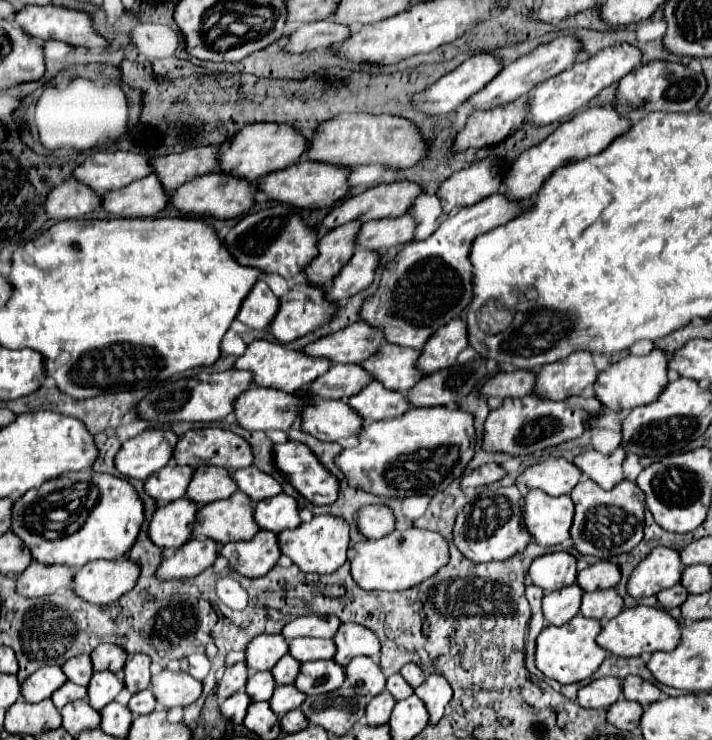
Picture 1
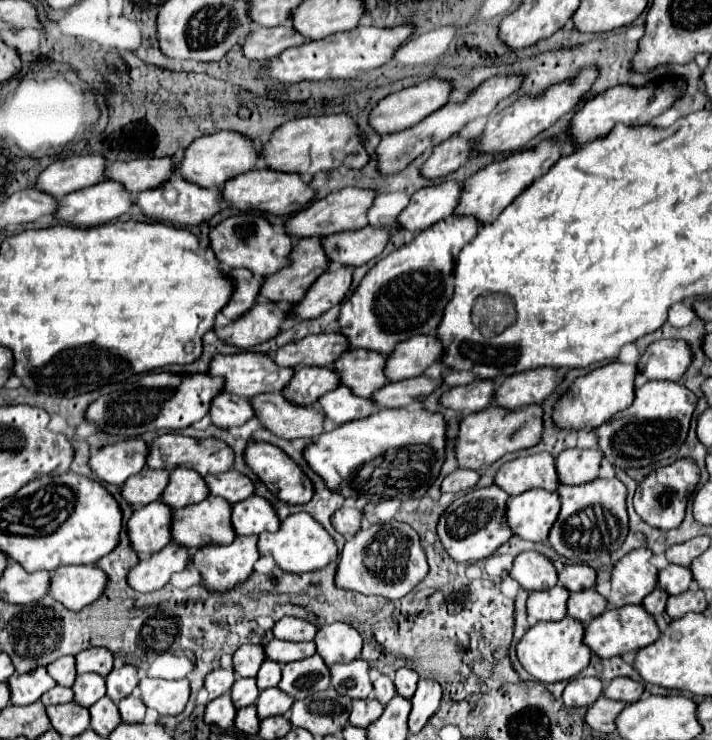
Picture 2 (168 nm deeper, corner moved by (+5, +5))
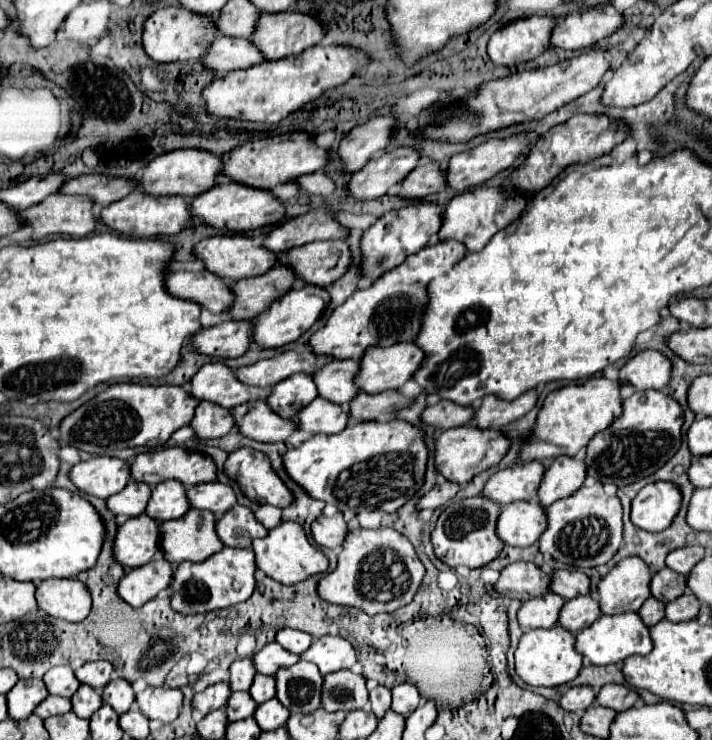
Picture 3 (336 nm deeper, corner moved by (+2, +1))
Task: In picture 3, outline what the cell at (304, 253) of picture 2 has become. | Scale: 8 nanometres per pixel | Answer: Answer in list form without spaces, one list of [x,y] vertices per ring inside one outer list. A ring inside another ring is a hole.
[[[278,265],[260,277],[230,281],[228,285],[234,289],[234,309],[230,309],[230,317],[236,321],[252,321],[270,305],[270,301],[298,285],[298,279],[290,269]]]

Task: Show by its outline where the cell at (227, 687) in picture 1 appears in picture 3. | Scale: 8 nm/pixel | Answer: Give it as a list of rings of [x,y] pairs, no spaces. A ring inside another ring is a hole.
[[[214,683],[210,687],[206,687],[202,693],[196,693],[192,699],[192,709],[200,711],[202,715],[214,711],[214,709],[222,709],[226,705],[230,697],[230,687],[228,683]]]

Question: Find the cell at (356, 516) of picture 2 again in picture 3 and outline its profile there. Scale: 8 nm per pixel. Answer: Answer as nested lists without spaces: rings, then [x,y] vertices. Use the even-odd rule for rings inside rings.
[[[336,513],[332,517],[318,517],[312,523],[312,539],[316,541],[316,545],[320,547],[328,547],[328,549],[338,549],[348,533],[346,529],[346,521],[342,513]]]

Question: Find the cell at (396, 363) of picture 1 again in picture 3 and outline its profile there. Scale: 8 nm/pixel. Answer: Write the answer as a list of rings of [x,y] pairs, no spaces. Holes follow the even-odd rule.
[[[330,361],[322,369],[314,373],[314,383],[318,387],[318,395],[326,401],[334,401],[336,405],[348,405],[348,401],[358,393],[354,387],[354,373],[358,371],[358,361]]]

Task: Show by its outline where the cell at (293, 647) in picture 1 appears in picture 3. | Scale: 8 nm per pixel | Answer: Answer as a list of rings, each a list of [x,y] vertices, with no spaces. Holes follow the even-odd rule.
[[[268,643],[266,647],[262,647],[260,651],[256,651],[252,655],[252,665],[256,669],[256,673],[262,675],[274,675],[278,669],[282,667],[290,667],[298,661],[300,657],[282,649],[278,643]]]

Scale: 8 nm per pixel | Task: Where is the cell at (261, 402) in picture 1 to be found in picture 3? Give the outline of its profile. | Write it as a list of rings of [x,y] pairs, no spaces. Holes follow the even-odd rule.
[[[202,401],[196,407],[190,427],[194,429],[198,439],[216,439],[216,437],[224,437],[234,427],[234,419],[228,409]]]

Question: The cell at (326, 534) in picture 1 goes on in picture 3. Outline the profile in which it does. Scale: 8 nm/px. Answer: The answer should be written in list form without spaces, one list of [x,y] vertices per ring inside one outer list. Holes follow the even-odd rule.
[[[280,523],[274,529],[268,531],[266,539],[252,541],[252,551],[256,555],[256,569],[264,571],[270,579],[282,583],[282,585],[296,585],[310,575],[324,573],[328,569],[328,559],[324,553],[312,545],[304,533],[304,529],[298,523]]]

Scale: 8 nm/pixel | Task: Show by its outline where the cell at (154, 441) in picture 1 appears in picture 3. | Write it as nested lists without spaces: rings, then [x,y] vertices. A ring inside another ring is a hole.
[[[90,457],[88,461],[74,465],[68,477],[82,493],[108,499],[126,487],[130,465],[116,457]]]

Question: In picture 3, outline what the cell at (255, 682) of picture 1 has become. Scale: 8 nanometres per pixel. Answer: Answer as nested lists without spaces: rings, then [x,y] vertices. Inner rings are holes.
[[[236,691],[236,693],[230,695],[228,705],[226,705],[226,717],[228,717],[230,723],[246,719],[246,717],[252,717],[254,711],[256,711],[256,705],[254,705],[250,693]]]

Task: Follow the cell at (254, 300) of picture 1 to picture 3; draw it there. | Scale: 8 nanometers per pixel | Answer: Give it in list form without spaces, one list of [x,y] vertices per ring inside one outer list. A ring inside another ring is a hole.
[[[168,271],[164,273],[164,287],[170,295],[194,301],[212,313],[224,313],[234,301],[228,285],[208,271]]]

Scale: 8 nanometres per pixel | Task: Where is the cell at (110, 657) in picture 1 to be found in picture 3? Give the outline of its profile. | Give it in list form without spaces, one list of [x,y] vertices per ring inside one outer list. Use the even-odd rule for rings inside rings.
[[[94,661],[94,663],[84,663],[80,669],[74,671],[80,683],[86,683],[94,689],[102,689],[110,677],[112,677],[112,665],[108,661]]]

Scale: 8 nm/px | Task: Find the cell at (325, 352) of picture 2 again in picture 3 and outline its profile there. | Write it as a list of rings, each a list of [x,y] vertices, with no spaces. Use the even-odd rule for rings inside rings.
[[[308,347],[302,349],[290,349],[282,351],[270,359],[262,359],[254,365],[240,367],[234,371],[238,381],[252,387],[274,387],[282,379],[294,375],[294,373],[310,373],[314,367],[322,367],[330,357],[318,357]]]

